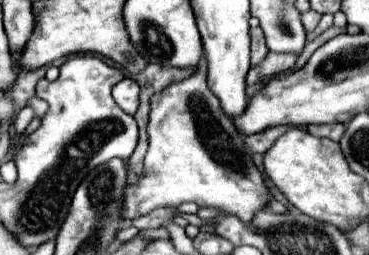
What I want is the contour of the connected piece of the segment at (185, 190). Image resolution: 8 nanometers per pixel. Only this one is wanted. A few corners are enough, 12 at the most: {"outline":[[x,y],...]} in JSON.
{"outline":[[192,76],[152,94],[124,222],[196,202],[264,210],[244,136]]}

